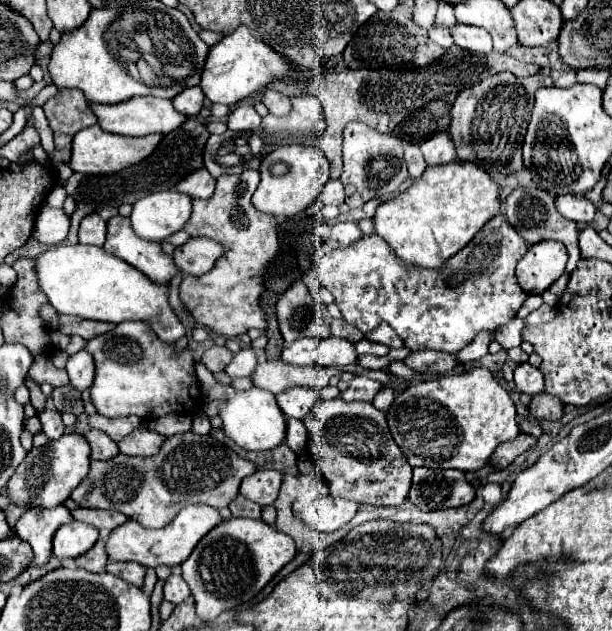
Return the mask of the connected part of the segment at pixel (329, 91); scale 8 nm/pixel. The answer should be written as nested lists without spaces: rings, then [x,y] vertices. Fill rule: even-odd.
[[[453,47],[447,57],[435,63],[435,67],[427,67],[427,71],[419,71],[419,67],[391,67],[391,71],[347,69],[331,73],[327,77],[313,79],[307,85],[307,93],[319,97],[325,109],[327,131],[317,141],[319,149],[325,153],[325,157],[331,163],[331,179],[339,179],[341,175],[341,139],[343,139],[343,129],[349,121],[361,121],[381,133],[391,133],[409,113],[421,109],[425,103],[473,87],[475,83],[499,71],[511,71],[519,77],[529,77],[539,73],[541,67],[521,63],[511,55],[499,55],[495,51],[489,55],[475,55],[471,51],[463,51],[461,47]]]

